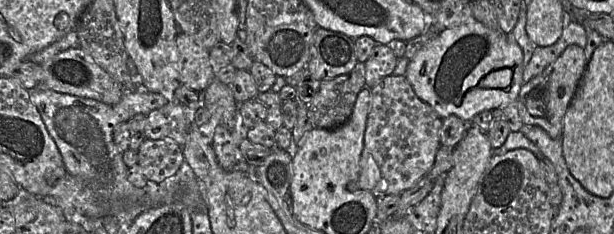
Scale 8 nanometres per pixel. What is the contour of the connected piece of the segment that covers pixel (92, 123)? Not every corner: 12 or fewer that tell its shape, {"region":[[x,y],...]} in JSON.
{"region":[[34,88],[30,99],[67,172],[107,199],[138,201],[114,128],[169,100],[119,103]]}

